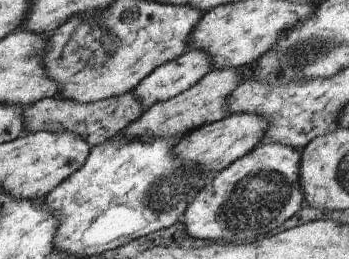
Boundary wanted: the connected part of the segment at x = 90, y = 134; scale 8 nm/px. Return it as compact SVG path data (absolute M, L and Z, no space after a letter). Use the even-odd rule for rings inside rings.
M131 91L97 102L80 103L50 96L21 106L24 132L70 132L83 138L89 147L110 141L118 132L131 124L144 111Z

